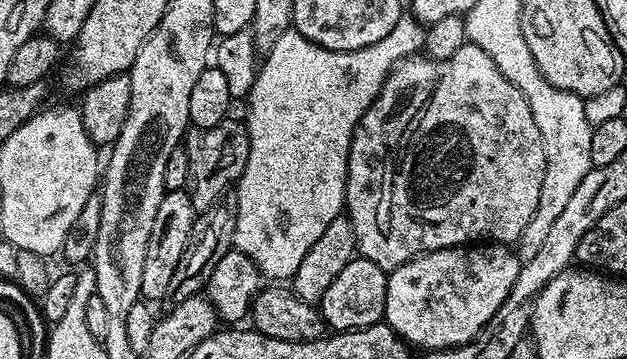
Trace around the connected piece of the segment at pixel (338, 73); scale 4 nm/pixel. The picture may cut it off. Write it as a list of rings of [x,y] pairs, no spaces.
[[[288,28],[281,34],[275,45],[269,52],[264,54],[257,70],[257,78],[251,87],[247,98],[249,104],[249,154],[247,155],[247,167],[243,175],[237,180],[235,194],[237,193],[237,205],[235,204],[235,216],[237,225],[233,229],[233,243],[243,255],[250,257],[259,267],[262,278],[268,279],[273,283],[285,283],[293,278],[295,271],[299,271],[299,263],[303,263],[307,251],[311,251],[311,243],[327,231],[327,226],[339,216],[342,216],[345,209],[345,180],[347,179],[347,163],[349,162],[349,148],[355,127],[359,119],[371,107],[371,103],[379,95],[379,91],[385,82],[387,64],[385,65],[386,42],[371,43],[371,47],[363,47],[355,51],[331,51],[303,39],[303,35],[296,33],[293,28]]]

